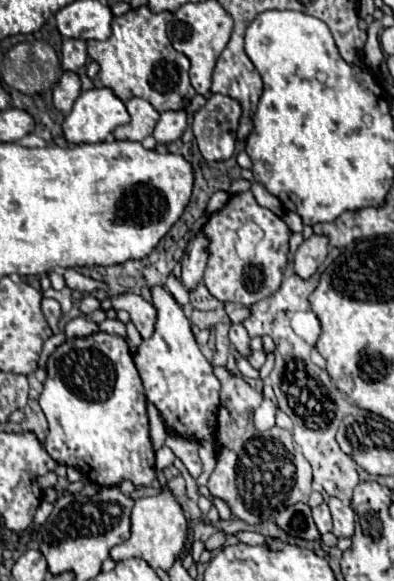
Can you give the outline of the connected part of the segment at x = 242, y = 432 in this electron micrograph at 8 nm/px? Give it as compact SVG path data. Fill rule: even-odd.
M215 366L213 372L221 382L221 406L217 426L219 458L207 484L209 492L215 498L221 498L235 518L251 526L279 514L295 502L307 502L311 494L311 466L295 450L291 432L279 426L273 426L267 432L253 428L251 440L251 418L253 410L263 402L261 392L251 388L243 378L231 376L223 366ZM237 474L241 474L241 496L237 488Z

